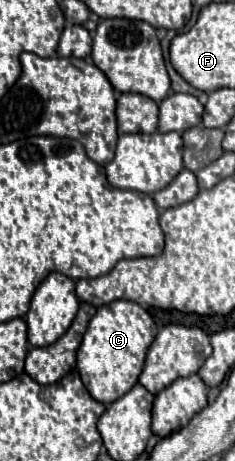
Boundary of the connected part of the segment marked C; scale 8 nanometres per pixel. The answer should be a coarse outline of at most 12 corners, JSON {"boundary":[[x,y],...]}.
{"boundary":[[136,302],[98,308],[78,348],[94,400],[138,382],[156,336]]}

